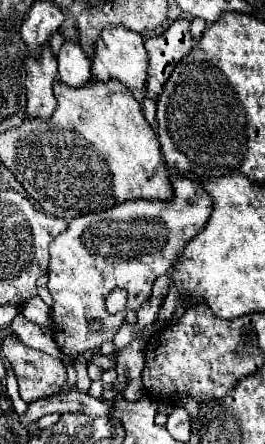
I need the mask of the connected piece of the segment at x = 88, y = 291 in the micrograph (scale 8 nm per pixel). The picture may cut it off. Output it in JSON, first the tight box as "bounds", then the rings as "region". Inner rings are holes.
{"bounds":[49,175,213,357],"region":[[[171,175],[173,191],[175,197],[167,203],[163,201],[127,201],[121,203],[119,207],[101,211],[101,213],[89,213],[73,219],[69,227],[55,237],[51,243],[51,263],[49,263],[49,293],[53,297],[53,307],[51,307],[51,329],[53,329],[53,339],[59,345],[59,349],[67,357],[77,357],[83,355],[85,351],[93,351],[101,347],[105,341],[113,341],[117,329],[125,323],[127,311],[139,311],[143,305],[147,305],[151,297],[151,285],[157,277],[165,275],[167,269],[179,259],[179,253],[183,247],[203,231],[207,225],[207,219],[211,217],[213,205],[211,205],[211,195],[203,189],[203,185],[195,179],[187,179],[181,175]],[[113,289],[125,289],[129,293],[127,307],[115,315],[111,315],[105,309],[105,299]],[[89,319],[99,319],[103,323],[103,333],[93,333],[87,327]]]}

